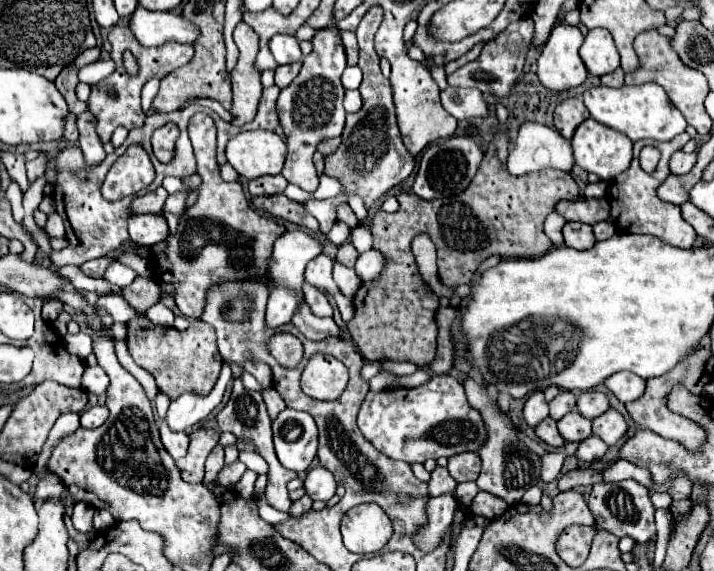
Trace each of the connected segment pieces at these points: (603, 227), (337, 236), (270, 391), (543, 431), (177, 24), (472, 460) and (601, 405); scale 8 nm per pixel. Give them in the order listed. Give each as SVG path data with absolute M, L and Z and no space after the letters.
M598 222L598 224L594 224L596 240L606 240L606 238L610 238L614 234L616 234L616 226L612 226L612 222Z
M338 220L338 222L332 226L332 230L326 234L327 240L336 246L340 246L349 238L349 236L350 228L348 228L348 226L346 226L342 220Z
M270 386L270 388L266 388L264 392L262 392L262 396L264 396L264 402L266 402L266 406L268 406L268 414L270 414L270 418L274 420L284 408L286 408L286 404L284 404L284 400L280 398L280 394Z
M546 418L544 422L540 422L536 426L536 436L540 440L544 440L548 446L554 446L554 448L560 448L560 446L566 444L564 438L560 436L558 428L556 428L556 420L552 420L552 418Z
M142 6L136 8L136 12L132 14L132 22L130 28L136 36L136 40L142 46L162 46L166 42L182 42L182 44L194 44L198 40L198 26L190 24L184 16L180 14L172 14L172 12L152 12L146 10Z
M464 452L448 458L448 472L456 482L476 480L480 474L480 456L476 452Z
M588 390L588 392L582 392L580 398L578 398L578 404L576 404L578 412L590 420L598 418L600 414L604 414L610 404L608 404L608 398L606 394L598 392L598 390Z

